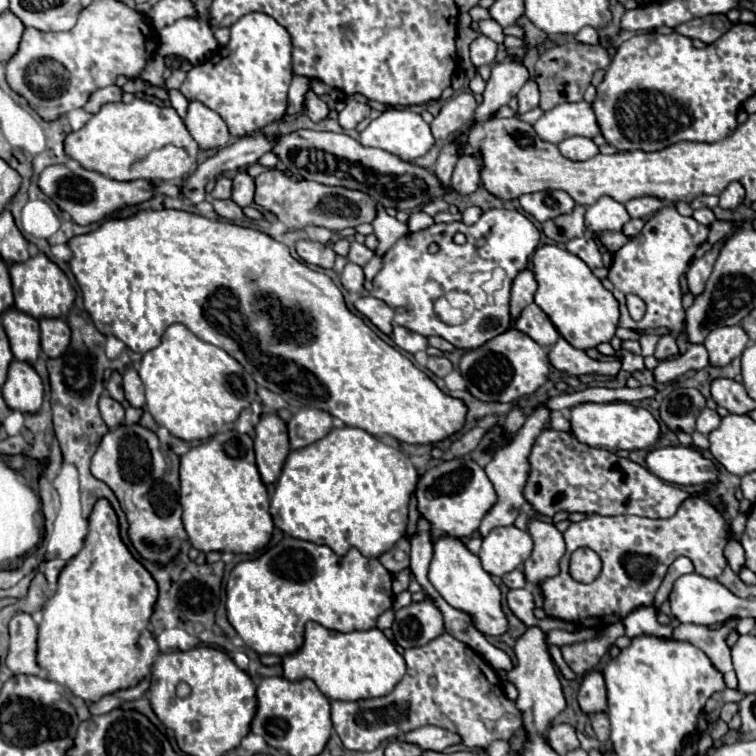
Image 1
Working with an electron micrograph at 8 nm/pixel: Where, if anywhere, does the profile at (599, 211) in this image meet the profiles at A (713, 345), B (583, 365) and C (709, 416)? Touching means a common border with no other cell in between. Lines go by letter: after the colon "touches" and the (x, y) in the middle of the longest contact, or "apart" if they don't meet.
A: apart
B: apart
C: apart

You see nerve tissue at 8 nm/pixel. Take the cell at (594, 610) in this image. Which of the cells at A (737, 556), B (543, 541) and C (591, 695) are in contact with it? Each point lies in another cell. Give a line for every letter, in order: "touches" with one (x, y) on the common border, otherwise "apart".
A: touches (725, 544)
B: touches (558, 563)
C: apart

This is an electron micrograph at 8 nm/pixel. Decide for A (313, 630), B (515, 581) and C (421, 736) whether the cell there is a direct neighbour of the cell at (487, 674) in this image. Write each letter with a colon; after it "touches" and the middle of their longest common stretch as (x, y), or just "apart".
A: touches (380, 695)
B: apart
C: touches (435, 725)

